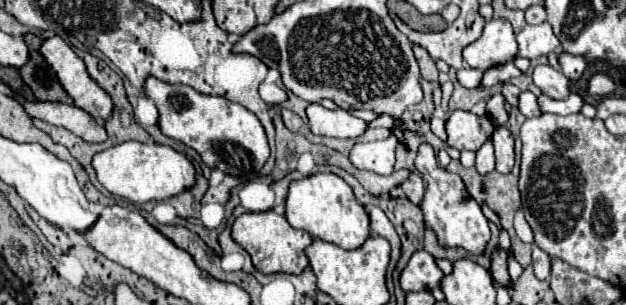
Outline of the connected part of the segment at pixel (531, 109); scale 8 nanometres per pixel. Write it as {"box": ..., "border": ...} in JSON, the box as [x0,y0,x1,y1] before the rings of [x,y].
{"box":[517,91,541,117],"border":[[[523,91],[523,93],[519,95],[517,109],[519,109],[525,117],[535,117],[535,115],[541,115],[539,105],[537,105],[537,97],[535,97],[531,91]]]}

